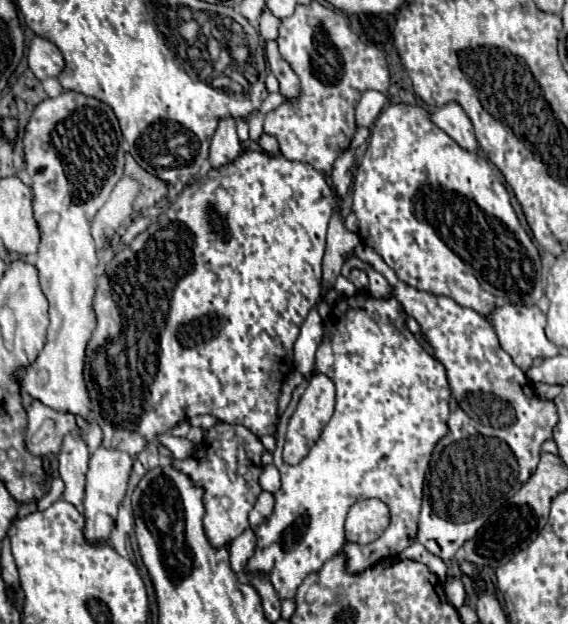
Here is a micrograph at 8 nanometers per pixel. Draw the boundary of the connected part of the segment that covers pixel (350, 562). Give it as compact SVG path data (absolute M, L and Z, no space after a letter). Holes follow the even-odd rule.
M361 291L353 297L341 297L335 301L325 321L325 335L317 349L315 369L317 373L325 373L335 383L335 413L321 431L317 443L311 447L309 455L297 467L291 467L281 459L285 429L293 413L293 405L289 405L281 415L275 435L277 449L273 453L273 463L281 473L281 487L273 493L275 507L271 517L255 531L257 551L249 559L249 571L263 571L271 579L273 587L277 587L281 599L293 599L303 579L311 571L321 569L321 565L339 551L347 555L347 571L361 573L381 559L397 557L407 545L411 545L417 533L425 471L437 441L449 431L447 417L451 389L445 367L435 357L425 353L425 349L417 343L413 333L407 329L405 311L393 295L377 299L369 291ZM369 497L381 499L391 509L391 523L377 541L369 545L349 543L345 547L345 515L353 503Z

